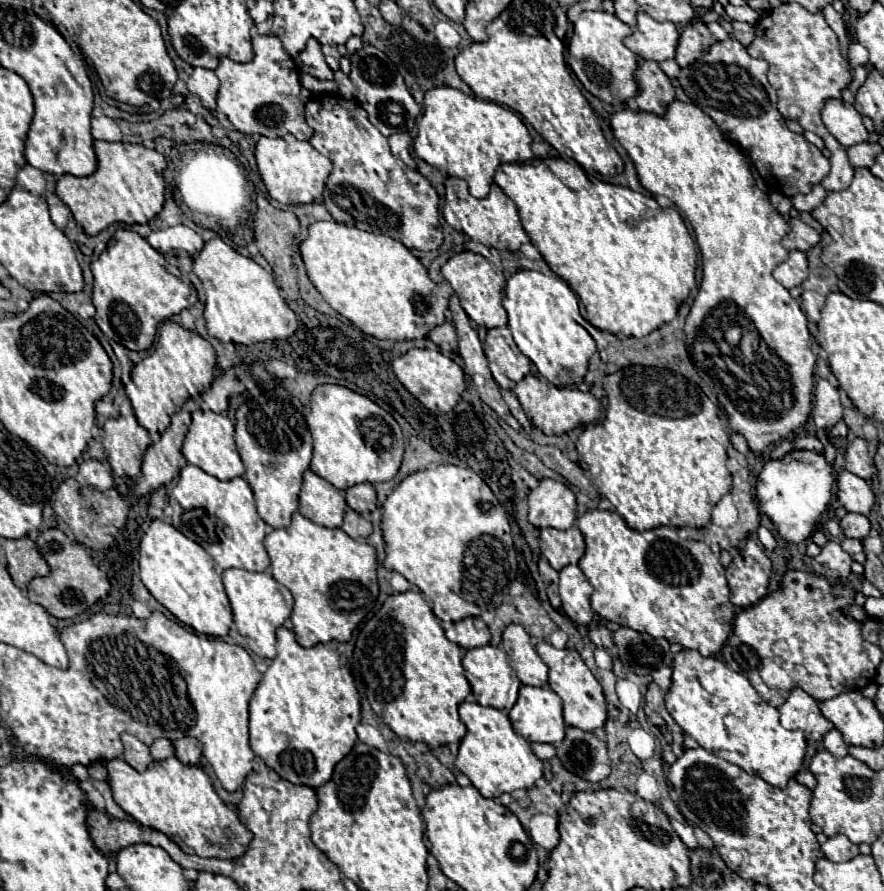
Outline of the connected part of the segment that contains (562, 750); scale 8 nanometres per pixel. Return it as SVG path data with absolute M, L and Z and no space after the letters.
M568 727L564 741L556 747L556 757L570 773L590 783L598 783L610 775L606 743L594 733Z

